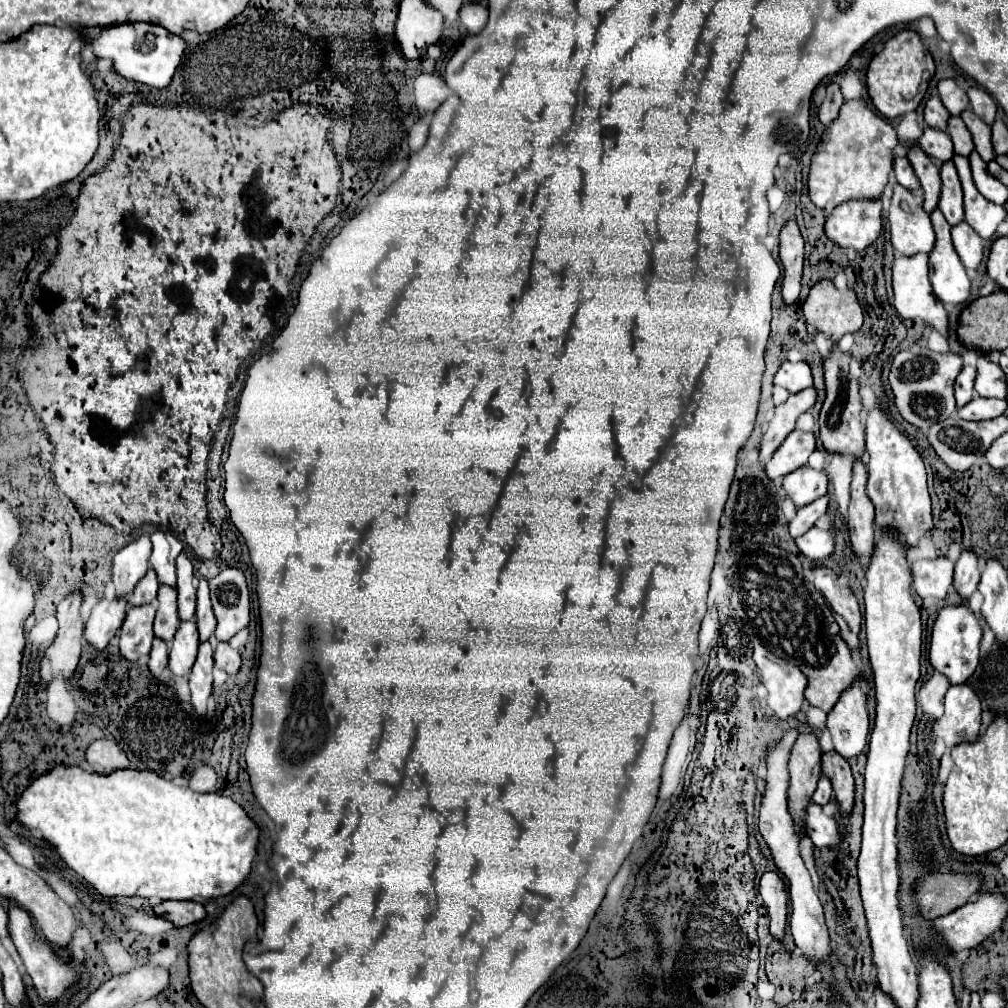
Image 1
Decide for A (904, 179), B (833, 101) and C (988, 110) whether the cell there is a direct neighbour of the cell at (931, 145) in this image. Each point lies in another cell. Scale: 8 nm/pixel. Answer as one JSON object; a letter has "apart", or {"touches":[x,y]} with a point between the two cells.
{"A":"apart","B":"apart","C":"apart"}

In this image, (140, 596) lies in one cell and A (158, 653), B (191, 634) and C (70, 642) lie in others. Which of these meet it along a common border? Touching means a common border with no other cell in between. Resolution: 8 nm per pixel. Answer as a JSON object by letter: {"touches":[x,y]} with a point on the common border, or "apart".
{"A":"apart","B":"apart","C":"apart"}

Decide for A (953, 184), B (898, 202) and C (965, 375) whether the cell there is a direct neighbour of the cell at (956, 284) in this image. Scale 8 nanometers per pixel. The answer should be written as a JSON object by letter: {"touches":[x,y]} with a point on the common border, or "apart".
{"A":{"touches":[945,217]},"B":{"touches":[934,233]},"C":"apart"}

